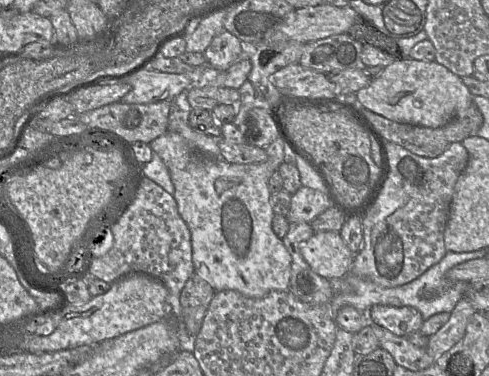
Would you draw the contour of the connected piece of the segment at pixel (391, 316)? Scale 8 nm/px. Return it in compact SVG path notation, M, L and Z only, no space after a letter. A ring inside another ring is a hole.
M374 305L368 312L369 322L378 324L391 333L406 337L406 335L420 331L423 323L421 313L414 307Z

